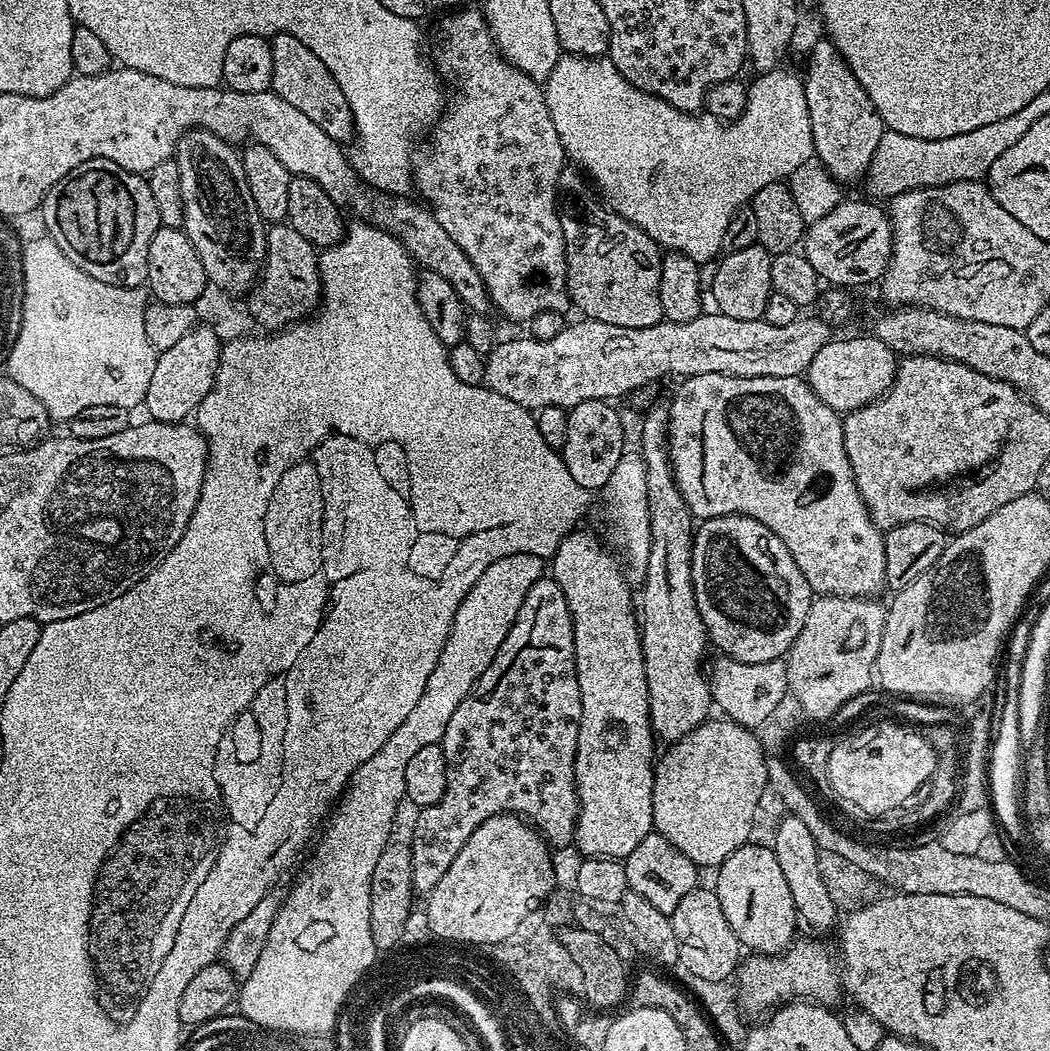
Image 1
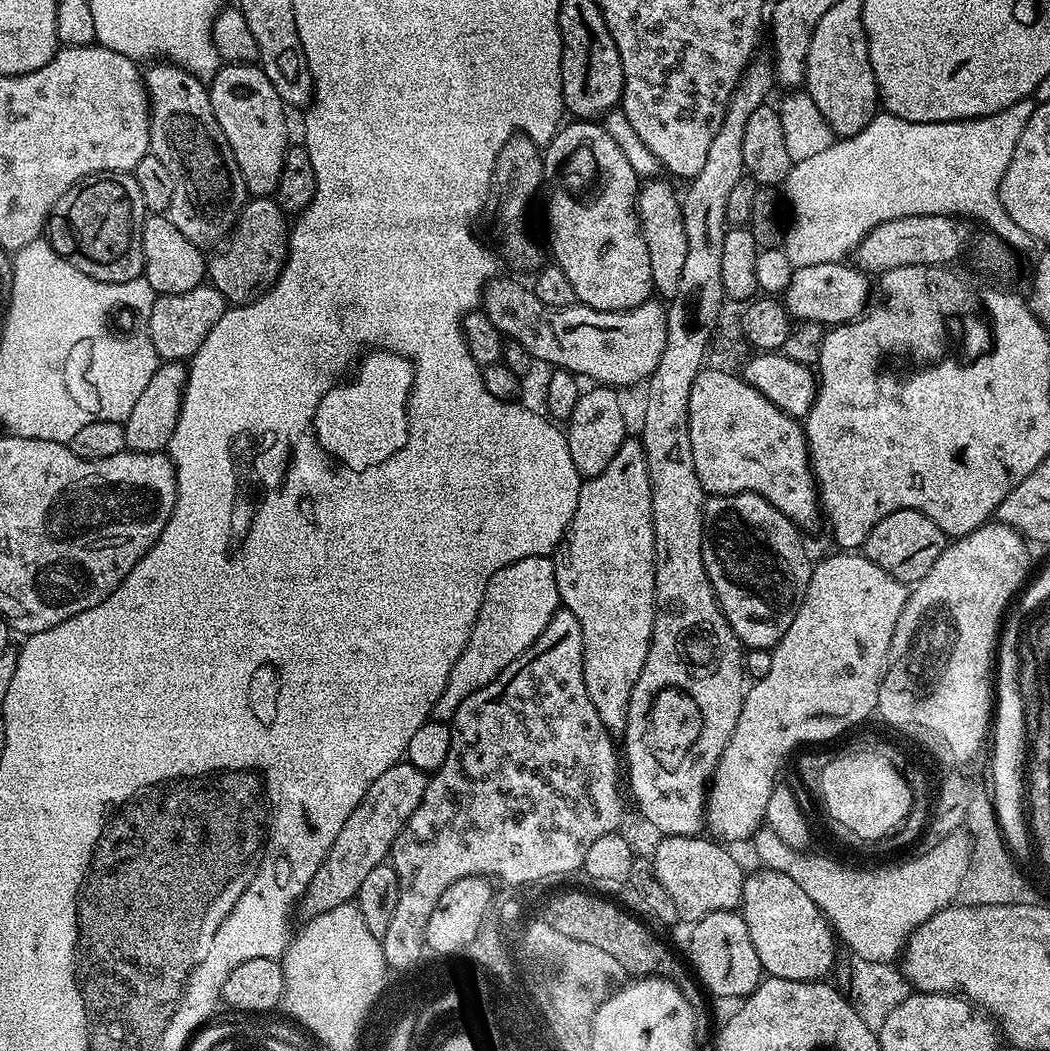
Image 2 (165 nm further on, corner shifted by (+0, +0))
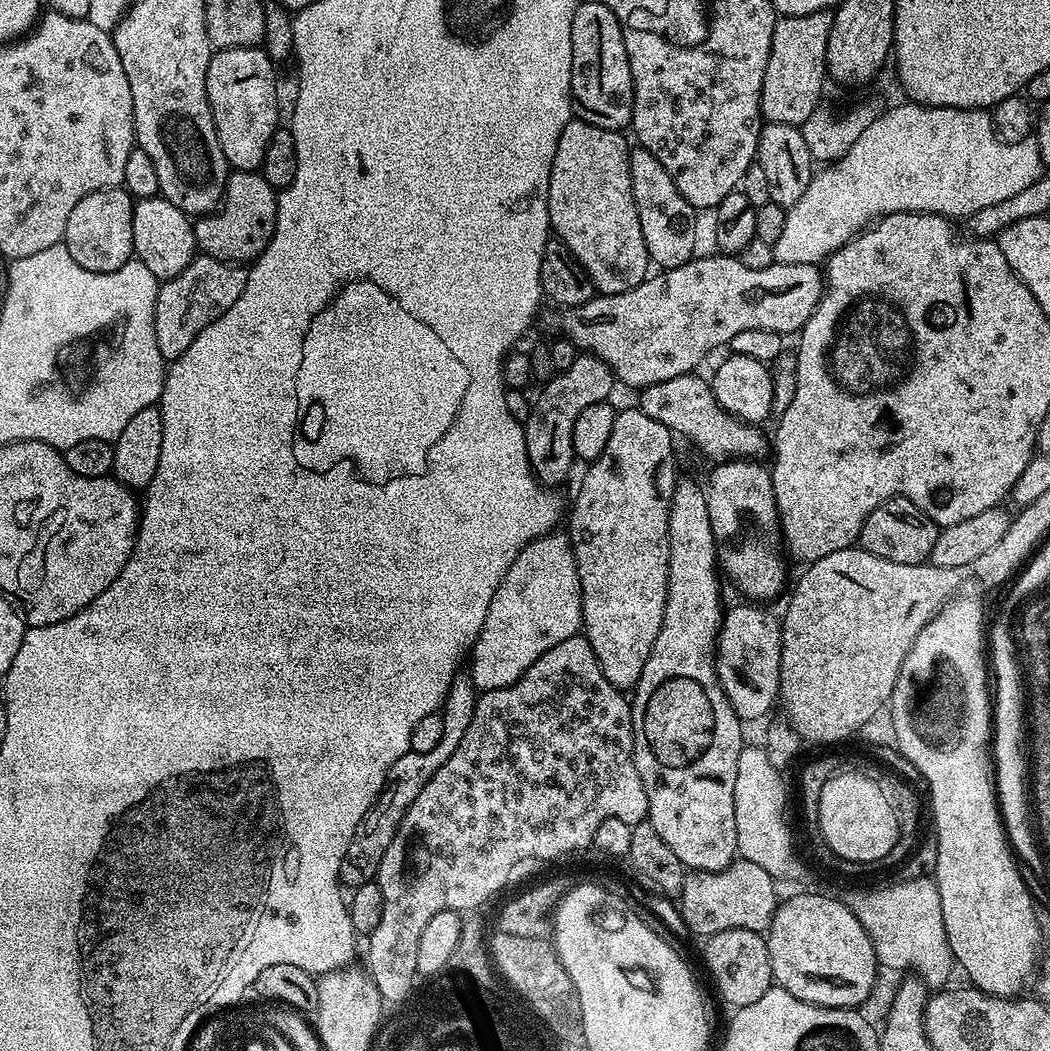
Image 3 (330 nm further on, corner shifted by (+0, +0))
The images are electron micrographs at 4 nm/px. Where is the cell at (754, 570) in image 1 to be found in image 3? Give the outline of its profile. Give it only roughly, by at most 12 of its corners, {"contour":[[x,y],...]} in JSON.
{"contour":[[725,460],[706,495],[719,567],[768,602],[789,564],[772,473]]}

